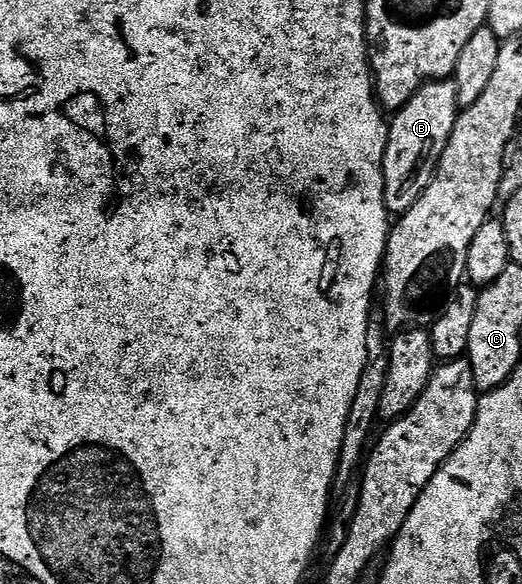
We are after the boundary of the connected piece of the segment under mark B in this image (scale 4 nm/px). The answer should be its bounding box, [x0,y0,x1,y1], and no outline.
[381,78,458,216]

